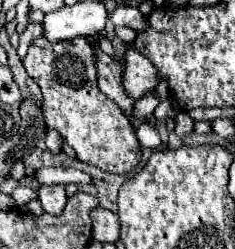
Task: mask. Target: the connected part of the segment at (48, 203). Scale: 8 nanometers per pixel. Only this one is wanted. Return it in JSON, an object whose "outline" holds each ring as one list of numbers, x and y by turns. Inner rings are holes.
{"outline":[[41,186,39,188,39,202,45,212,59,216,63,212,63,206,67,204,65,186]]}

